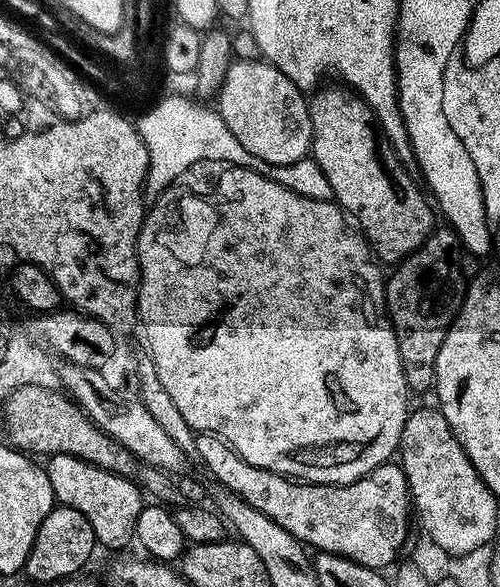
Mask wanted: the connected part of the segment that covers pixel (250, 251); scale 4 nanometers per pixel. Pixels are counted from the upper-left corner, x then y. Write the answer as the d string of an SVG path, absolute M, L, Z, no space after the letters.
M218 158L199 160L198 163L186 169L185 172L180 173L178 179L169 188L157 193L155 200L158 201L151 208L149 205L148 211L145 213L142 229L138 235L138 320L140 321L140 332L142 328L143 334L146 335L146 348L150 351L150 360L154 363L154 372L158 375L158 384L162 387L163 394L170 399L171 406L182 415L183 422L188 427L194 428L193 431L195 433L211 432L213 436L218 436L232 451L240 454L240 458L244 458L244 462L252 462L252 466L260 466L264 470L278 472L282 476L291 477L299 482L351 484L362 476L368 475L372 470L376 470L376 466L387 463L397 453L398 443L404 430L404 422L408 415L408 407L406 408L408 389L404 378L404 370L402 369L400 350L396 342L396 334L394 333L394 327L390 325L390 314L386 311L386 280L384 279L384 272L382 276L381 270L378 269L380 267L379 261L374 253L370 251L370 245L366 243L366 237L362 235L361 231L351 227L346 213L338 207L337 203L328 200L304 198L300 194L280 186L280 182L271 180L269 175L262 173L261 176L258 170L254 168L243 168L242 165L233 162L221 164Z

